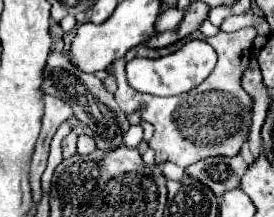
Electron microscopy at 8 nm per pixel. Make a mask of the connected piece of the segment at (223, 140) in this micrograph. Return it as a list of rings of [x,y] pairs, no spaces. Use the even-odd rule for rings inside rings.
[[[252,26],[236,30],[236,32],[218,32],[212,38],[206,38],[204,34],[194,32],[192,36],[184,38],[170,47],[158,50],[148,48],[146,44],[134,46],[134,50],[130,50],[130,54],[126,54],[124,58],[114,62],[114,74],[116,74],[116,82],[118,82],[116,102],[124,110],[124,114],[132,114],[132,112],[140,110],[140,118],[154,126],[154,136],[148,142],[148,146],[156,152],[156,162],[170,160],[182,168],[188,168],[190,164],[194,164],[202,158],[208,158],[208,156],[234,156],[240,152],[240,146],[248,138],[250,106],[252,106],[250,96],[240,86],[240,76],[250,62],[254,38],[256,38],[256,30]],[[192,39],[208,42],[218,54],[218,62],[216,62],[212,76],[208,76],[200,86],[196,86],[188,94],[174,96],[174,98],[158,98],[158,96],[150,96],[150,94],[140,94],[128,86],[126,72],[124,72],[124,66],[128,60],[132,60],[136,56],[158,58],[175,52]]]

